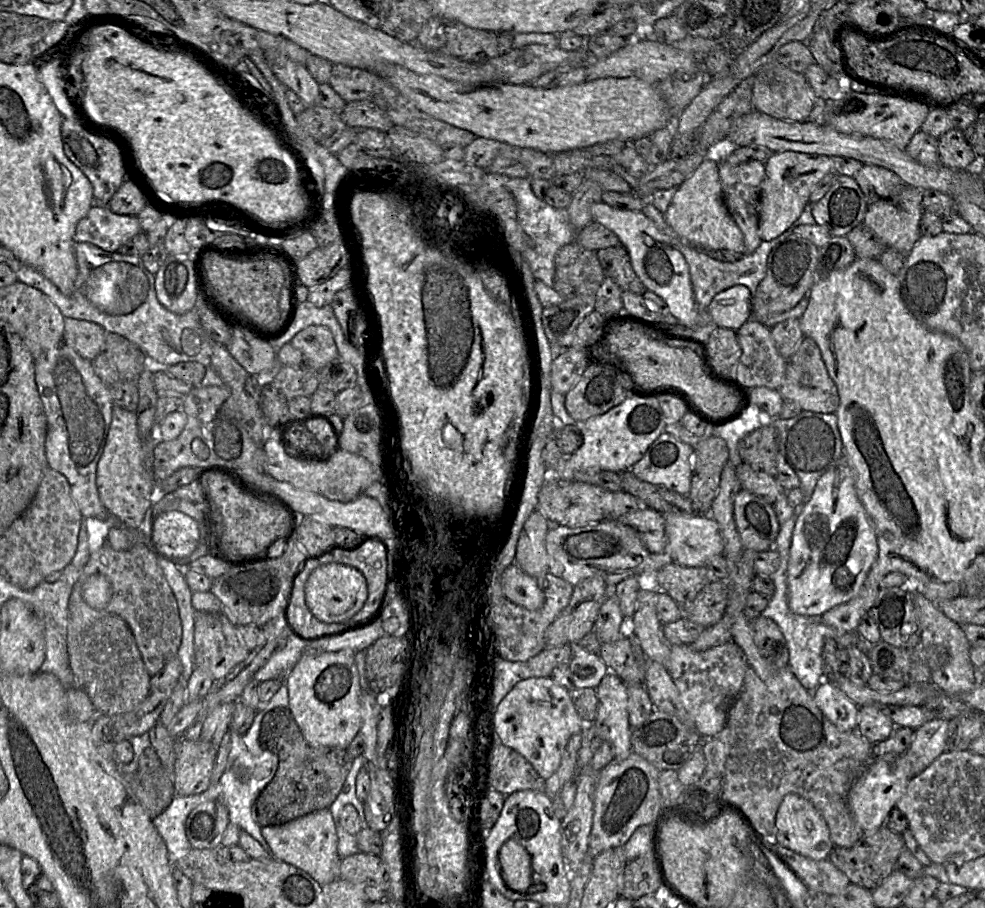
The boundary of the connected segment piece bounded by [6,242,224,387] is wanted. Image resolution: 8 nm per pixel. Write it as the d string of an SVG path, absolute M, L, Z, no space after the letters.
M78 242L75 244L75 258L77 262L77 277L74 283L73 291L70 295L64 295L59 291L59 289L46 277L44 277L38 270L27 266L23 263L21 263L18 259L13 259L6 263L9 268L14 272L14 274L17 276L17 280L31 286L33 288L38 289L41 291L43 294L45 294L60 310L62 315L65 318L74 318L78 320L85 320L89 322L94 322L100 326L102 326L107 333L116 333L127 340L131 341L135 345L137 345L143 352L144 354L148 357L148 359L153 359L161 364L165 364L167 366L172 366L175 365L179 362L198 362L206 367L206 373L205 376L203 377L202 381L200 382L200 386L194 386L194 387L208 387L208 386L223 386L224 383L221 379L221 377L217 374L217 372L212 368L210 365L211 362L211 356L212 356L212 346L211 346L211 339L208 337L204 329L202 328L200 324L200 319L198 316L198 313L194 308L183 314L183 315L177 315L169 310L167 310L164 306L160 304L160 302L157 299L156 292L155 292L155 274L152 274L150 271L147 270L147 268L144 266L141 256L130 256L130 255L122 255L118 252L108 252L105 251L94 244L91 243L85 243L85 242Z

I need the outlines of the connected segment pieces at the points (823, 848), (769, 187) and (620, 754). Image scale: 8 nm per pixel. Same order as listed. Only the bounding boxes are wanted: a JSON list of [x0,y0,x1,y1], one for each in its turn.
[[774,793,834,860],[758,151,834,241],[594,671,633,759]]

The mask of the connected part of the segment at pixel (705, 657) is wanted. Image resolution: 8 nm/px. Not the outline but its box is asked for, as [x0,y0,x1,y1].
[666,641,745,738]

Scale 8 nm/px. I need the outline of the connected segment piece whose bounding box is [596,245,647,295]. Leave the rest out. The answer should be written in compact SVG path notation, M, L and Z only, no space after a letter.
M622 245L596 252L605 278L611 278L622 291L643 295L647 290L632 268L630 256Z

